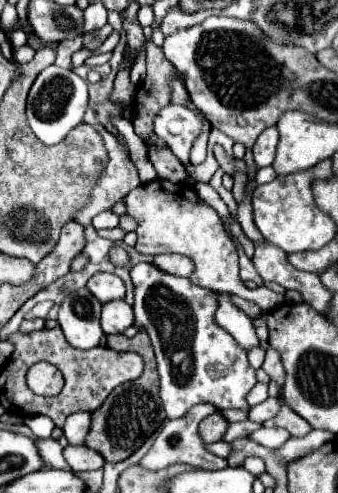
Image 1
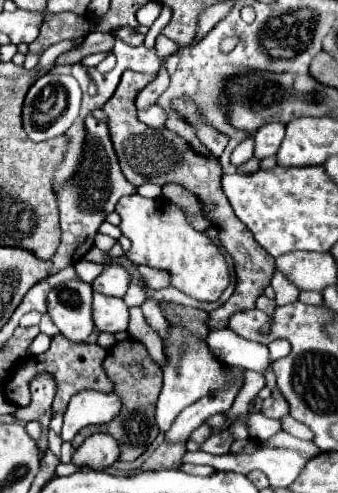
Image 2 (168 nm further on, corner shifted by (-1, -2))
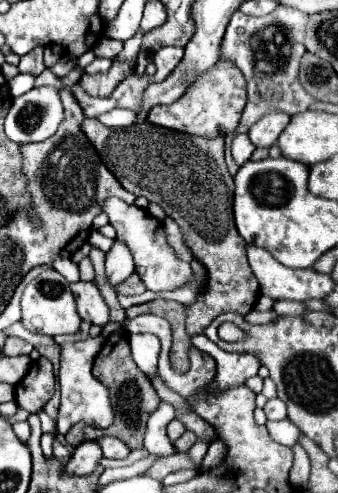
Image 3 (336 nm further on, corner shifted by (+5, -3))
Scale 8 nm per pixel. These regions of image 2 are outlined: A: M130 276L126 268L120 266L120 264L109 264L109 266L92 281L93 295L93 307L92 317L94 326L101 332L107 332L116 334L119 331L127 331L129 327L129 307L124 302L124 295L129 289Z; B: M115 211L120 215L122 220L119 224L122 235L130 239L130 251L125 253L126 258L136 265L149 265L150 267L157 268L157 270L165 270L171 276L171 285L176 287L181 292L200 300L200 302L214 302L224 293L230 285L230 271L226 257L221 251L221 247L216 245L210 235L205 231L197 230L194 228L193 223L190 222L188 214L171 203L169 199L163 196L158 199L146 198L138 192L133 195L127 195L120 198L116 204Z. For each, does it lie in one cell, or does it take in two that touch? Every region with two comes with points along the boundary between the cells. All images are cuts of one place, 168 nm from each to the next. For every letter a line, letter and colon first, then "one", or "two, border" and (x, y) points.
A: two, border (94, 292), (108, 295), (122, 298)
B: one

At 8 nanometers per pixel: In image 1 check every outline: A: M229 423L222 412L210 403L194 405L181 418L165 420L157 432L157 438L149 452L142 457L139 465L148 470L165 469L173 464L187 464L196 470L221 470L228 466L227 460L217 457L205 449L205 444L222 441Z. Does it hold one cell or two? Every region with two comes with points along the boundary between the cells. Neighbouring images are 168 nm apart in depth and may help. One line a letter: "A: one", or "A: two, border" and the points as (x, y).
A: two, border (217, 410), (209, 414), (198, 425), (197, 433), (205, 443)

